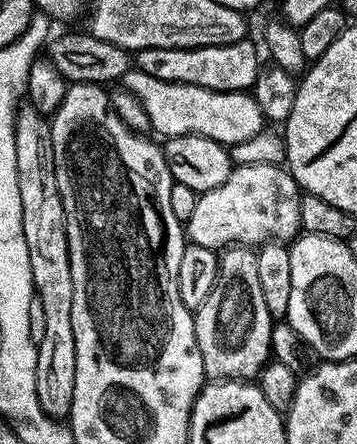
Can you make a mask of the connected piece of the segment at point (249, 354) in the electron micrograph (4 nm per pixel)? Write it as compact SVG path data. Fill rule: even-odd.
M229 245L221 249L216 263L216 283L194 311L196 320L196 339L198 352L202 352L204 373L212 380L252 380L259 375L260 369L270 360L272 341L270 332L274 325L272 313L266 308L262 288L258 285L258 260L256 250L250 246Z

